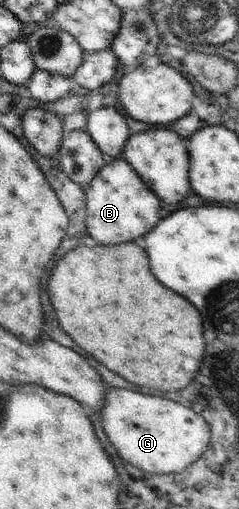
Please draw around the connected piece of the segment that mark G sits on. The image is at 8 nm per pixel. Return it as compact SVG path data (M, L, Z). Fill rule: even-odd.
M110 388L100 412L103 412L103 428L111 444L121 454L121 458L145 472L153 472L157 475L179 473L201 458L201 454L207 450L211 440L211 427L203 416L195 414L194 410L189 410L178 402L169 400L165 395L147 395L131 390Z

